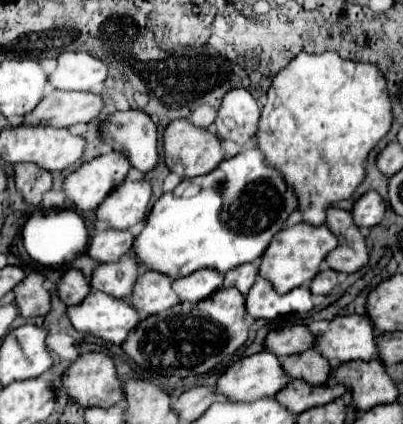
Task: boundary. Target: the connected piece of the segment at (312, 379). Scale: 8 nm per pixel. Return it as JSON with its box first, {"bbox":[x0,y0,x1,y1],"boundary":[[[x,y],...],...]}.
{"bbox":[282,348,332,386],"boundary":[[[314,348],[306,350],[302,354],[284,356],[282,364],[292,378],[304,378],[304,380],[308,380],[310,384],[316,384],[316,386],[328,382],[330,372],[332,372],[330,362],[324,356],[320,356],[320,352],[314,350]]]}

